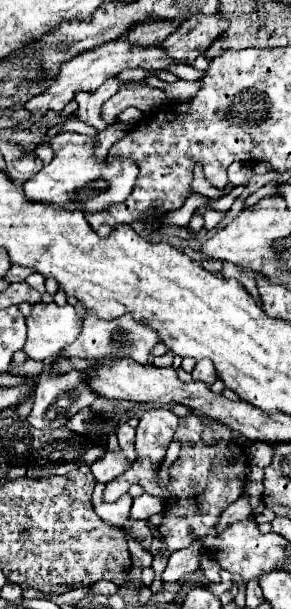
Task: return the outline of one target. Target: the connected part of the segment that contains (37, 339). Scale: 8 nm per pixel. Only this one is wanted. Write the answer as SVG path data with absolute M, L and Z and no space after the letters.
M37 302L27 316L27 342L23 352L37 362L43 362L71 344L83 328L83 320L77 316L71 304L57 306L55 302Z

